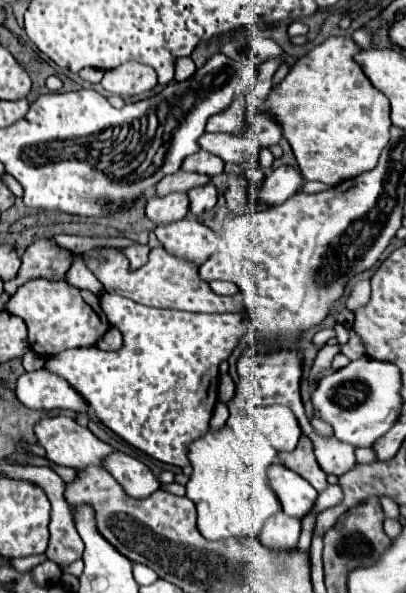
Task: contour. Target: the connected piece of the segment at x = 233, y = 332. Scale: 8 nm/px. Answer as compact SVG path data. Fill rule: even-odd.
M103 293L101 307L109 323L123 333L123 347L119 351L101 351L94 347L67 349L47 357L43 369L63 377L75 387L75 391L89 401L93 413L133 447L169 465L189 465L189 445L209 431L209 419L217 403L219 363L225 361L239 339L251 331L251 321L239 313L207 315L179 309L153 309L115 293Z

